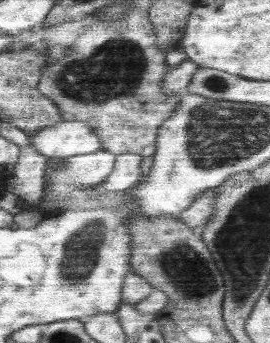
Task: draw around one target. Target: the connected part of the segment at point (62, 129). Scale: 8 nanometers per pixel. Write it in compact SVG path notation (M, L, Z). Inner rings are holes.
M69 121L45 127L28 136L30 147L45 158L69 158L104 150L92 125Z

